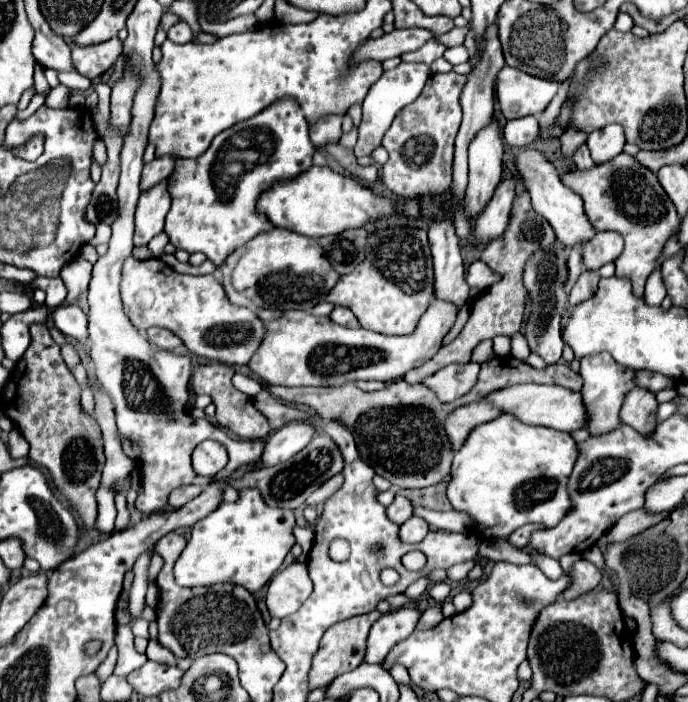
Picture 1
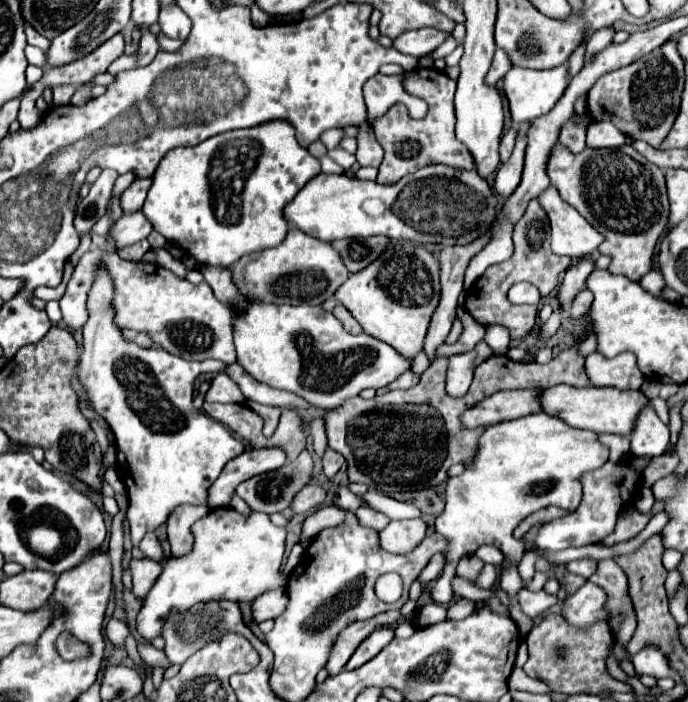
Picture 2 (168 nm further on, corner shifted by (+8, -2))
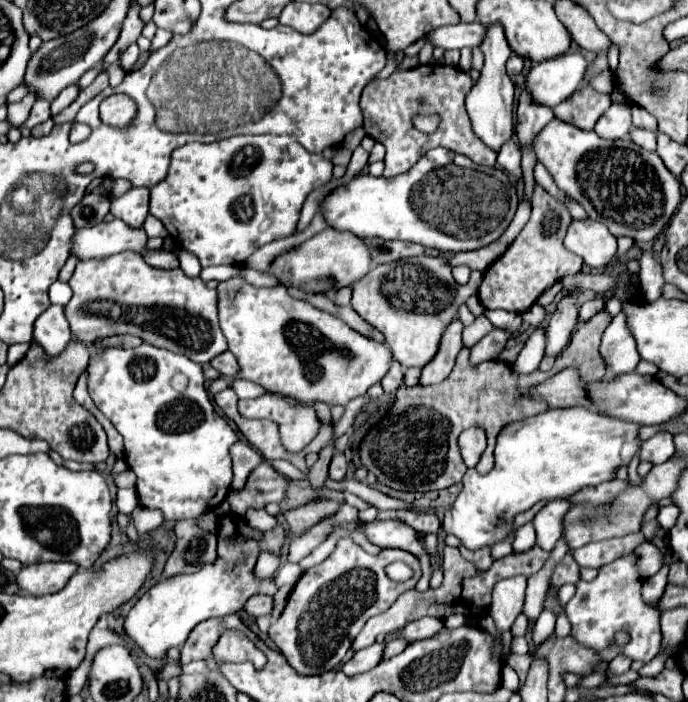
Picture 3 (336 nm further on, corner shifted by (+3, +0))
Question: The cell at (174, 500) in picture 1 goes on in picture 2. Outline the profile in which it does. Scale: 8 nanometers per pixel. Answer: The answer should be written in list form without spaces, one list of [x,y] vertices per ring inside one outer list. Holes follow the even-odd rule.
[[[178,506],[170,516],[168,516],[168,542],[172,548],[172,556],[182,556],[192,550],[192,534],[190,526],[200,520],[204,514],[208,514],[206,506]]]

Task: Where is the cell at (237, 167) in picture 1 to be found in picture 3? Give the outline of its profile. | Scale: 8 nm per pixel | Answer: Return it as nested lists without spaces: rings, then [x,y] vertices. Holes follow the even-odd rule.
[[[231,136],[211,144],[185,144],[171,156],[167,178],[151,188],[149,214],[159,218],[179,246],[199,258],[201,266],[245,264],[247,258],[267,242],[287,238],[295,232],[301,206],[311,190],[333,178],[333,164],[321,154],[309,154],[291,136]]]

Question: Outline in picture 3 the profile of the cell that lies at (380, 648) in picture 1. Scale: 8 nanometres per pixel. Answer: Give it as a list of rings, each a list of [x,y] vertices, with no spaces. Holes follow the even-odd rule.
[[[375,642],[375,644],[371,644],[369,648],[357,650],[355,656],[353,656],[351,660],[347,660],[341,670],[343,670],[347,676],[355,676],[355,674],[367,672],[369,668],[375,668],[375,666],[381,662],[383,648],[385,648],[383,642]]]

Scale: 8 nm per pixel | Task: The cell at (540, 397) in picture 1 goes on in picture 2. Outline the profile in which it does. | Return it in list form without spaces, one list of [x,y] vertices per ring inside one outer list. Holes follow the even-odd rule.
[[[556,384],[552,388],[540,390],[540,410],[552,414],[572,428],[584,428],[592,432],[610,432],[618,436],[628,436],[636,414],[648,402],[638,390],[616,390],[616,388],[574,388],[568,384]]]

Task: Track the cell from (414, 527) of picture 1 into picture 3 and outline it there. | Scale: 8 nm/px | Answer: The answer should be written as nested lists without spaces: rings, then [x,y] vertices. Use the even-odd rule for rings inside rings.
[[[357,520],[359,530],[367,536],[371,544],[377,544],[381,548],[403,548],[407,552],[413,552],[423,568],[423,576],[417,582],[417,590],[429,590],[429,580],[431,580],[431,562],[429,556],[423,552],[419,540],[417,540],[417,530],[407,526],[405,522],[399,520]]]

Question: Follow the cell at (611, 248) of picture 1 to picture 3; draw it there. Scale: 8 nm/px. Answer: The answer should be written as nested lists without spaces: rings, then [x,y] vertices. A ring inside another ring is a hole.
[[[569,292],[557,302],[557,308],[549,318],[545,330],[545,338],[547,338],[545,356],[557,358],[561,350],[567,346],[575,326],[577,326],[577,292]]]

